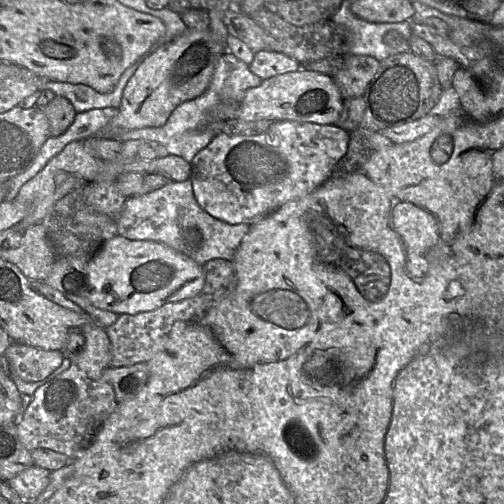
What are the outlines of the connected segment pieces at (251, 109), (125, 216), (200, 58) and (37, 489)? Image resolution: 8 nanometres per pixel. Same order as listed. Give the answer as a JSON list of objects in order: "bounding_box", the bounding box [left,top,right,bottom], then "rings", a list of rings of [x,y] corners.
[{"bounding_box":[236,68,343,125],"rings":[[[301,68],[295,72],[280,74],[263,80],[257,87],[245,91],[244,97],[238,105],[236,119],[253,122],[269,120],[272,122],[288,120],[299,123],[316,123],[336,125],[343,108],[343,97],[333,77]]]},{"bounding_box":[116,179,250,265],"rings":[[[190,179],[170,181],[143,195],[128,197],[116,218],[117,234],[129,240],[152,240],[186,255],[199,265],[221,258],[232,260],[250,225],[228,224],[205,212],[197,203]]]},{"bounding_box":[97,30,225,138],"rings":[[[191,30],[158,46],[128,80],[120,106],[97,138],[115,138],[127,130],[159,127],[181,103],[202,95],[212,78],[216,61],[225,52],[225,43],[215,40],[209,30]]]},{"bounding_box":[7,465,51,502],"rings":[[[33,465],[7,482],[19,497],[27,502],[32,502],[48,486],[50,474],[51,471],[48,469]]]}]

